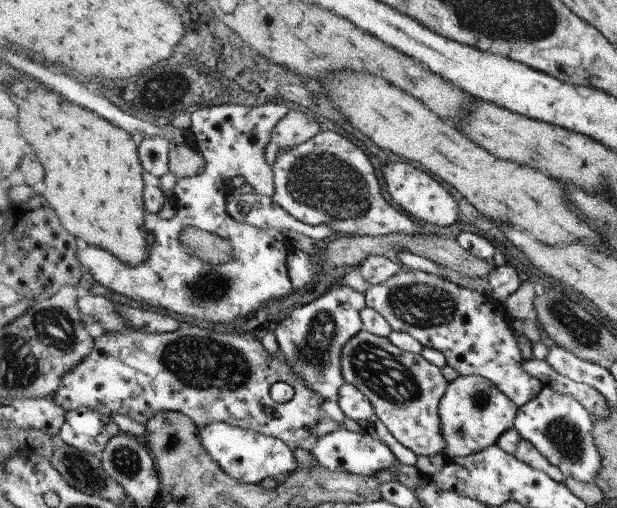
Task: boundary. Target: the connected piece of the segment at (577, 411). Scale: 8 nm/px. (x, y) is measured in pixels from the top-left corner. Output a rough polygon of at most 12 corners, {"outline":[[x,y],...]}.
{"outline":[[544,387],[514,429],[567,478],[594,482],[593,417]]}

